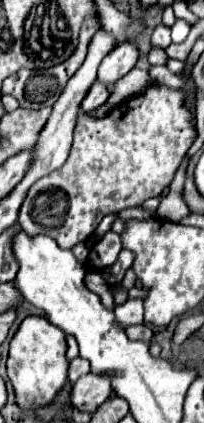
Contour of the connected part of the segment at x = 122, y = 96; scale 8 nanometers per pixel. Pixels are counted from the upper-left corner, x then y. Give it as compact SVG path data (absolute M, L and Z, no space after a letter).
M132 68L124 78L120 78L120 80L114 84L114 88L112 88L112 94L110 94L108 102L106 102L100 110L96 110L96 112L94 112L94 116L104 116L104 114L106 114L106 110L114 108L114 106L116 106L116 104L120 104L120 102L124 104L130 96L136 96L138 92L146 90L150 84L152 84L152 80L150 80L150 76L148 76L148 72L146 72L146 70Z

